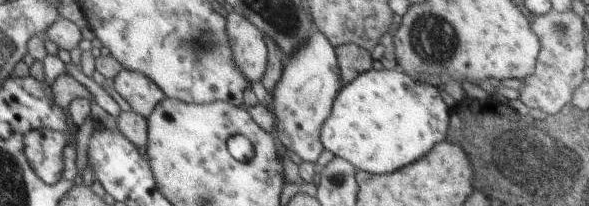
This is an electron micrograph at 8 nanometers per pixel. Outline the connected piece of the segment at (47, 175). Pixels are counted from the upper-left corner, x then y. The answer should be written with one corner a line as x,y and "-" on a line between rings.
42,127
23,135
23,152
33,172
48,185
62,178
63,149
71,139
69,133
59,133

